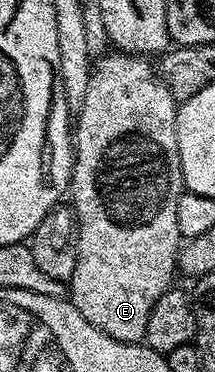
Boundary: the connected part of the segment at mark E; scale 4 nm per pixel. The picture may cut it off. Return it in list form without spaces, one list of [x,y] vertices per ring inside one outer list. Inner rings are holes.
[[[111,51],[98,58],[98,60],[94,62],[91,70],[91,78],[89,79],[89,87],[85,91],[85,99],[81,103],[79,110],[77,110],[77,116],[73,121],[73,164],[71,166],[71,184],[69,186],[69,197],[72,197],[70,200],[73,202],[73,208],[75,210],[75,220],[79,222],[79,238],[77,239],[77,267],[73,267],[73,275],[71,276],[71,280],[69,282],[69,300],[71,304],[77,307],[77,311],[81,311],[81,315],[87,322],[89,322],[89,324],[100,329],[105,335],[109,335],[118,341],[134,341],[136,343],[142,342],[147,336],[149,315],[153,311],[153,303],[157,303],[157,299],[161,299],[161,295],[165,295],[165,291],[172,288],[174,281],[171,280],[173,280],[174,277],[177,277],[179,250],[181,248],[181,238],[179,235],[179,228],[177,227],[177,199],[181,199],[181,195],[185,191],[185,186],[183,184],[183,172],[181,171],[181,159],[179,158],[179,152],[177,151],[177,119],[175,118],[177,102],[175,97],[169,91],[169,87],[164,83],[163,78],[159,76],[156,66],[152,64],[152,62],[150,65],[150,63],[147,61],[150,60],[143,55],[132,55],[122,51]]]

